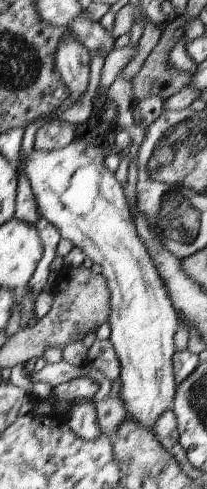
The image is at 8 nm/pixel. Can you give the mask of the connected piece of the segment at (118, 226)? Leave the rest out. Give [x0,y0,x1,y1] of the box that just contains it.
[18,136,180,430]

